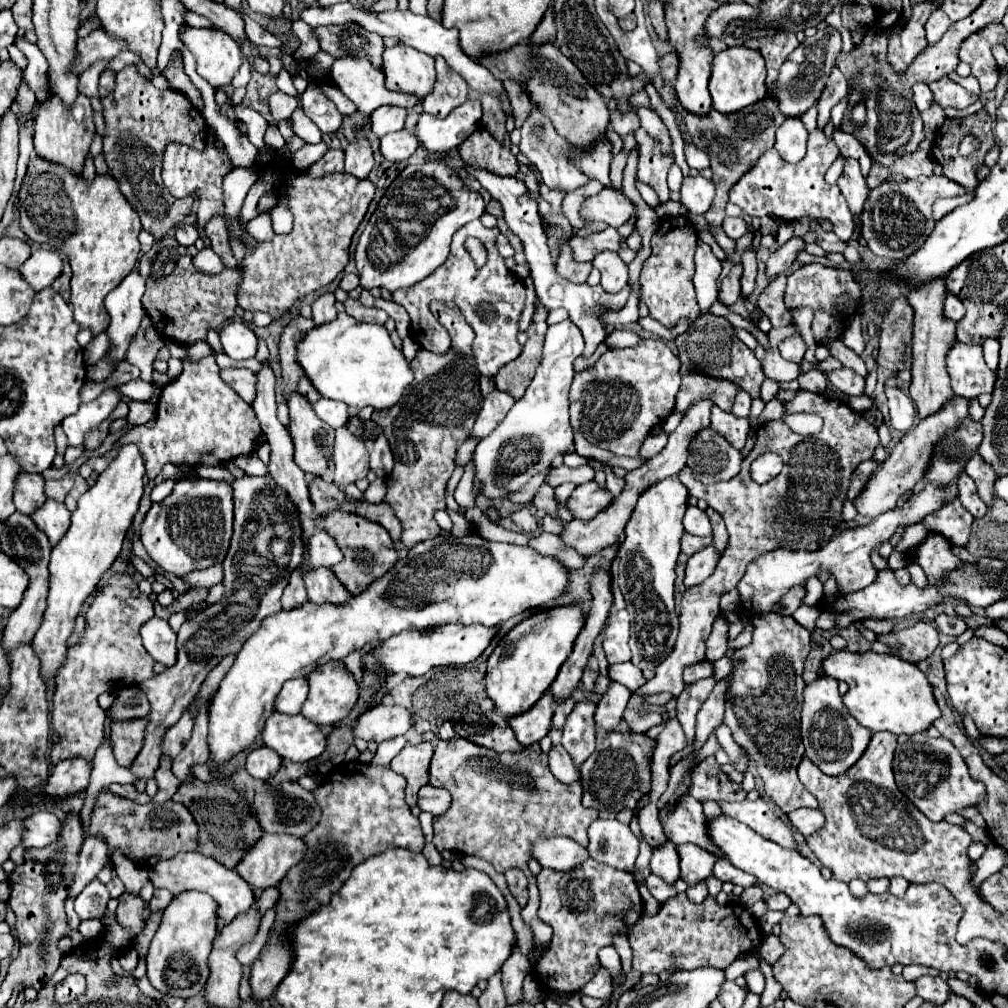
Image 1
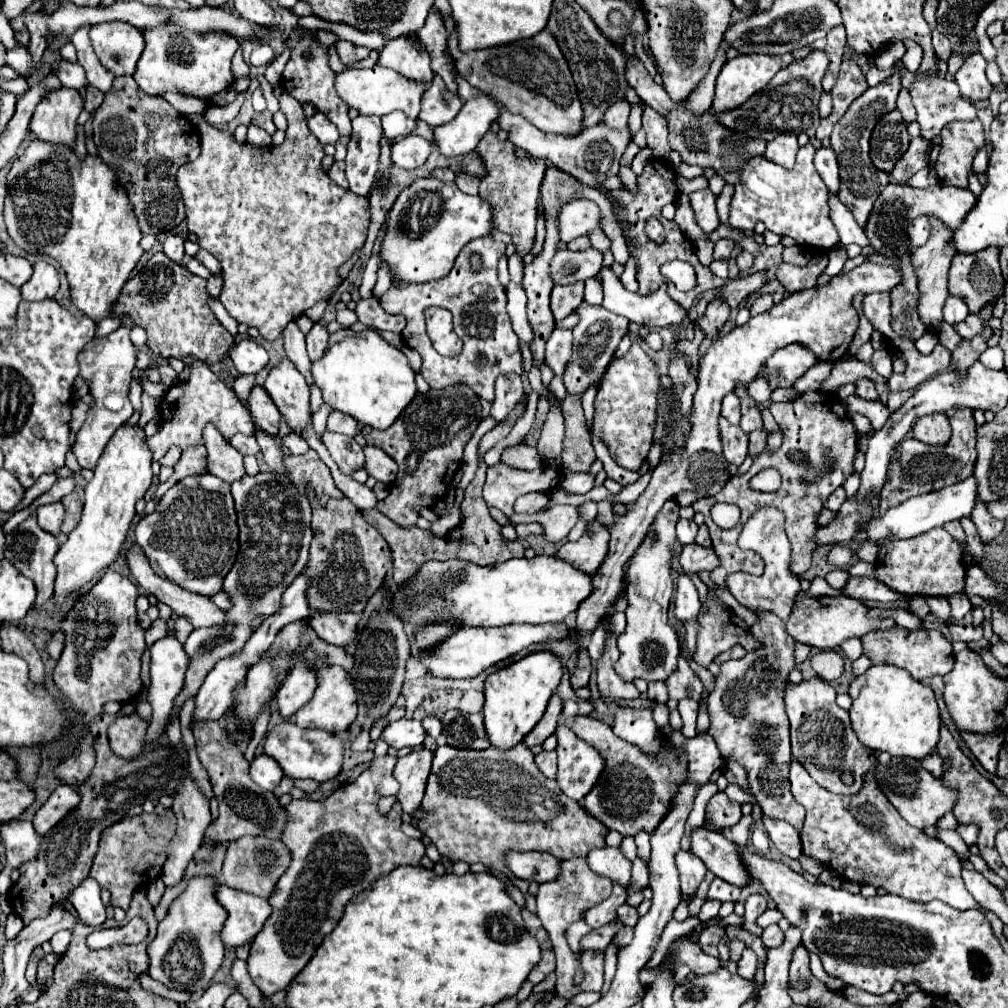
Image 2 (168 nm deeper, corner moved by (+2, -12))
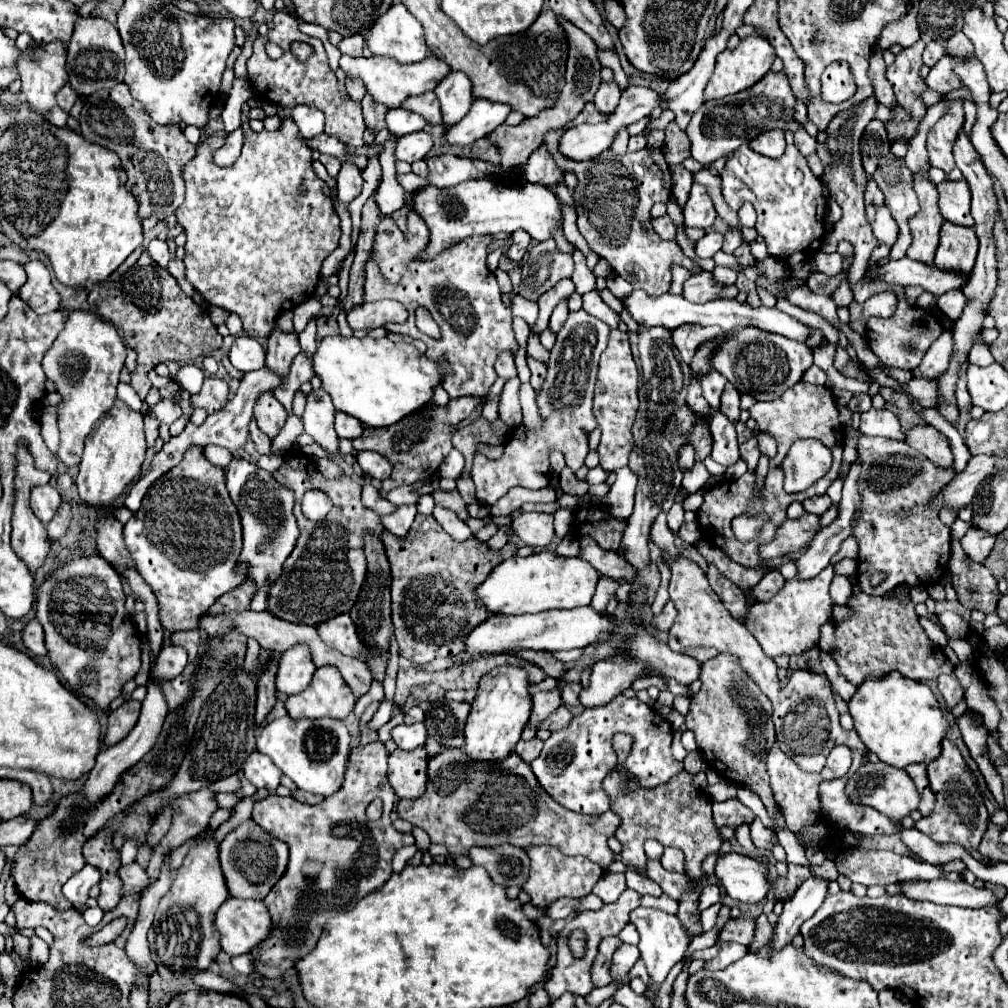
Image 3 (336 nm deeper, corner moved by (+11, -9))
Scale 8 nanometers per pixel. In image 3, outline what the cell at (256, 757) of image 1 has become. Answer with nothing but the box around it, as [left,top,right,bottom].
[244,752,282,792]

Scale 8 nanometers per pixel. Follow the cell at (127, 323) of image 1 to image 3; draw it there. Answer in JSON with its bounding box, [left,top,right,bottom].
[42,310,126,466]

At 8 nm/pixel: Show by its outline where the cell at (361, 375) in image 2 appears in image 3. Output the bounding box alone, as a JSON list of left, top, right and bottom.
[314,336,452,428]

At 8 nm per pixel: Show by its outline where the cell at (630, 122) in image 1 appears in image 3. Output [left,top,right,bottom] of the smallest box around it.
[594,80,620,114]

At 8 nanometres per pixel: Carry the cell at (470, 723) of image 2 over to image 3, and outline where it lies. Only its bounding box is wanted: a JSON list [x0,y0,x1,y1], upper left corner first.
[426,698,470,748]

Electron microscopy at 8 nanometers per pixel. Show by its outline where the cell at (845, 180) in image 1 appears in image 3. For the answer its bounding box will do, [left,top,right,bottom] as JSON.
[794,126,816,156]

